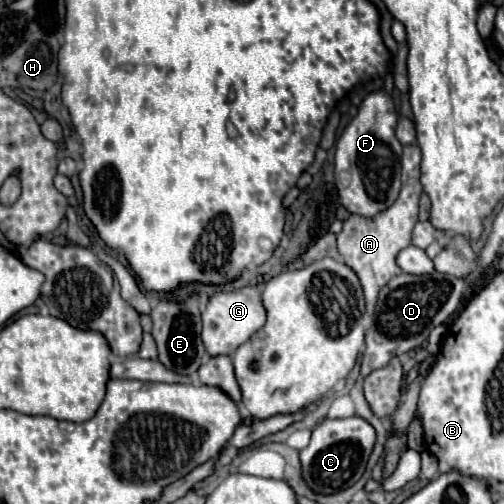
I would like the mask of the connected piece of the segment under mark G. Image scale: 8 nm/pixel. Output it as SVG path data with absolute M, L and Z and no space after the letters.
M248 285L234 291L218 291L208 299L208 305L202 313L202 341L210 355L232 355L244 341L248 341L266 321L266 309L260 299L262 287Z

